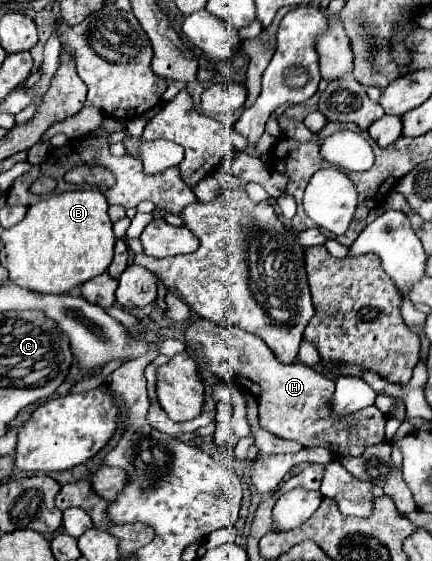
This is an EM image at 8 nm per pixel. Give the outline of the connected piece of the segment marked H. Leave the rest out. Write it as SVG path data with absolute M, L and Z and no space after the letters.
M197 319L185 331L187 341L199 341L209 359L209 369L225 383L249 391L259 401L261 427L281 439L291 439L303 447L327 447L335 455L361 455L369 445L385 439L387 417L377 407L361 409L353 419L331 413L329 401L335 391L335 381L321 375L303 363L281 363L273 351L253 333L237 327L219 327L207 319Z

